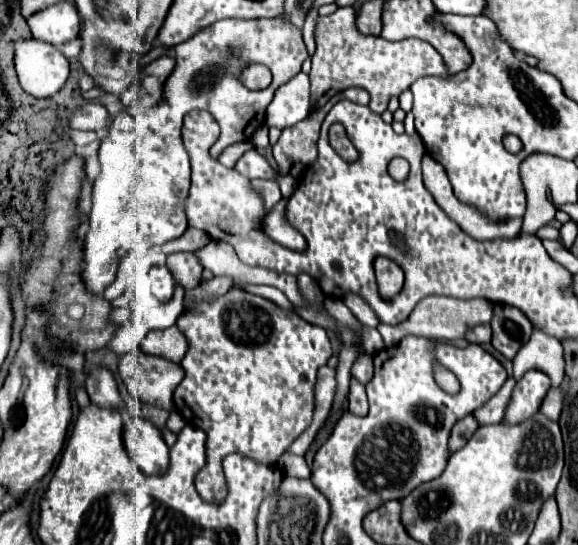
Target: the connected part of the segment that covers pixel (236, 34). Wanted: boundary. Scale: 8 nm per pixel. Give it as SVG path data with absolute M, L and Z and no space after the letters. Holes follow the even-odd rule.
M274 17L274 19L248 19L248 21L236 21L236 19L224 19L224 21L216 21L210 27L198 31L196 35L192 35L188 41L180 43L174 47L174 57L176 57L176 67L172 71L172 75L168 77L168 83L164 85L164 99L162 103L158 103L156 107L150 107L144 113L144 125L148 127L146 131L146 139L144 139L144 151L156 151L156 155L160 155L160 125L162 125L162 163L164 167L168 167L168 171L176 171L176 175L190 175L190 155L184 149L182 143L182 119L188 111L192 109L206 109L210 113L214 113L222 133L220 139L210 148L210 155L217 159L222 149L226 149L228 145L240 143L240 141L250 141L254 131L258 127L264 125L266 119L266 107L270 105L270 101L274 99L276 89L286 83L288 79L292 79L296 73L300 73L304 59L308 57L306 45L302 41L302 33L296 31L290 23L284 23L282 19ZM248 63L262 63L268 69L272 69L272 85L264 91L248 91L244 89L236 75L240 73L240 69L244 69Z

